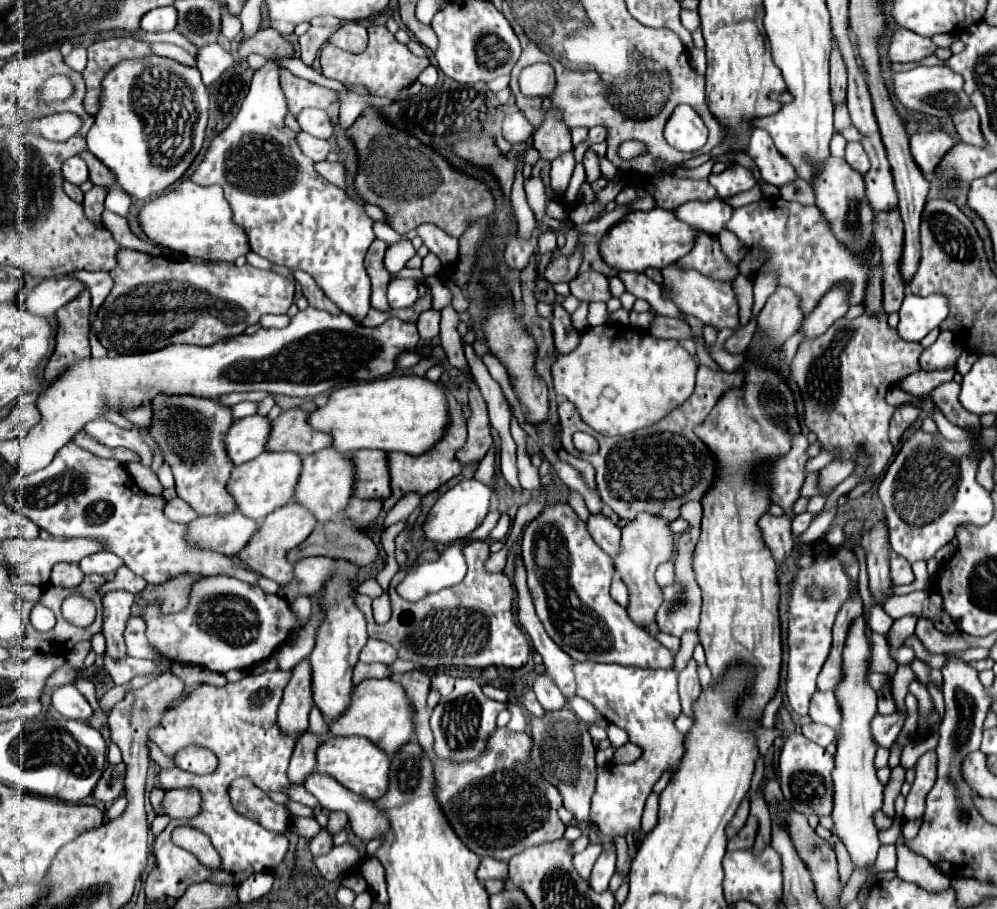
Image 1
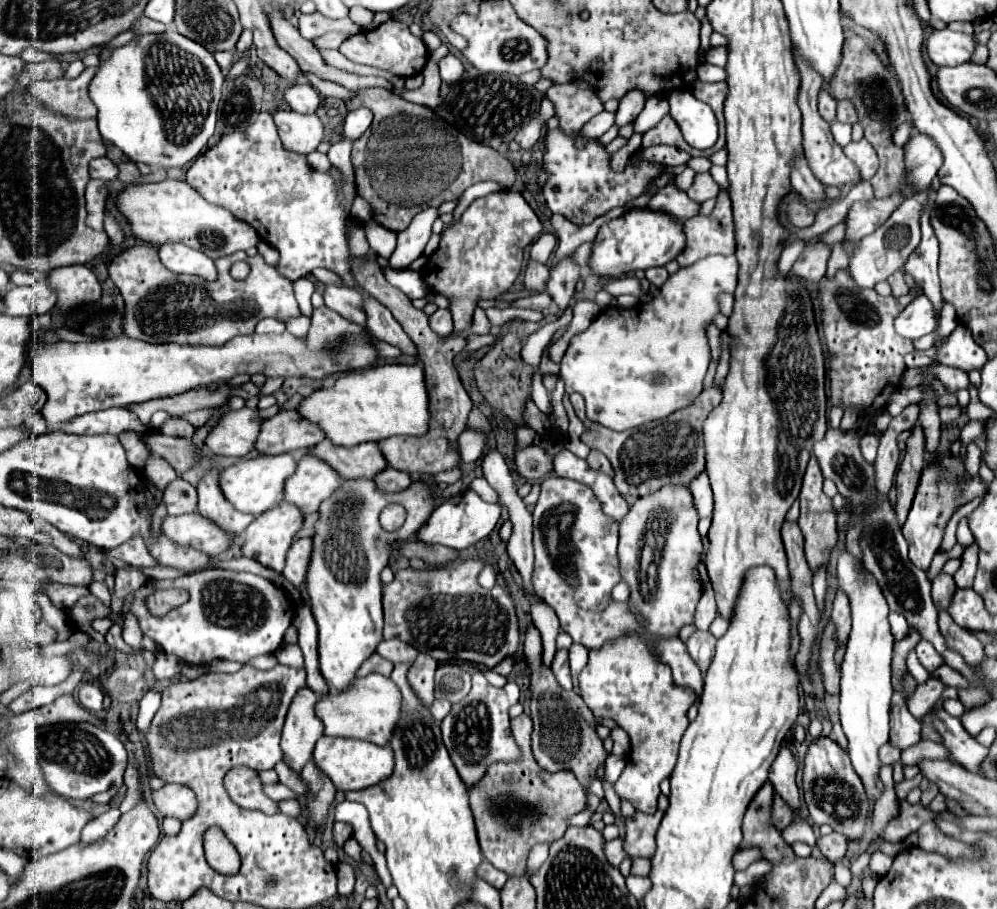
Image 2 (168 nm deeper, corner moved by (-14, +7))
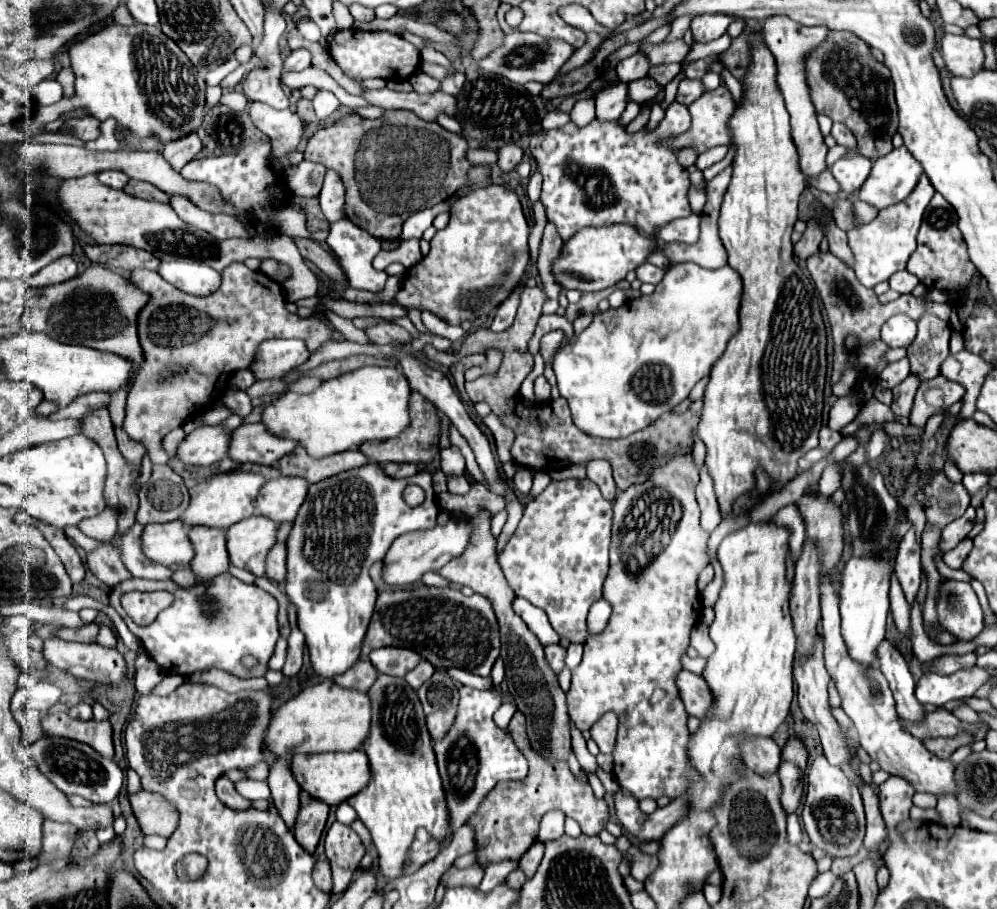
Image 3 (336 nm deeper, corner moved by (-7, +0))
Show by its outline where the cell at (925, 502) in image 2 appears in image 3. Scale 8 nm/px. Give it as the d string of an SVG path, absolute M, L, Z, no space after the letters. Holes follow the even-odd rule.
M914 524L902 536L898 554L896 554L896 576L904 586L904 594L908 594L908 602L912 604L922 580L922 566L920 566L920 542L916 540Z

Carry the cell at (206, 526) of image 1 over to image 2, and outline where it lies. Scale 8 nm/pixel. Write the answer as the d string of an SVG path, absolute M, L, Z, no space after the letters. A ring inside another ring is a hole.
M189 513L179 517L167 515L161 523L161 531L167 539L203 551L209 557L215 557L233 545L231 535L221 531L215 523L203 519L199 513Z

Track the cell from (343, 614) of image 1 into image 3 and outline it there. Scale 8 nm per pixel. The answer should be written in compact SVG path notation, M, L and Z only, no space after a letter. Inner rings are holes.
M370 462L368 466L362 466L362 470L348 470L344 474L336 474L336 478L326 478L324 482L310 486L308 498L304 500L304 506L300 508L294 528L288 536L286 594L298 608L298 628L306 636L312 668L318 676L332 680L360 660L360 646L364 642L378 596L374 582L368 576L370 566L386 556L394 538L410 530L426 530L428 526L434 526L436 516L436 494L432 490L432 476L426 470L412 478L394 480L380 474L380 464ZM408 484L418 484L426 492L426 500L416 508L410 508L402 500L402 492Z

